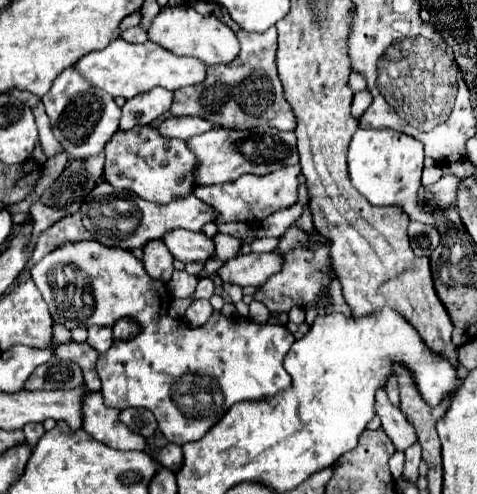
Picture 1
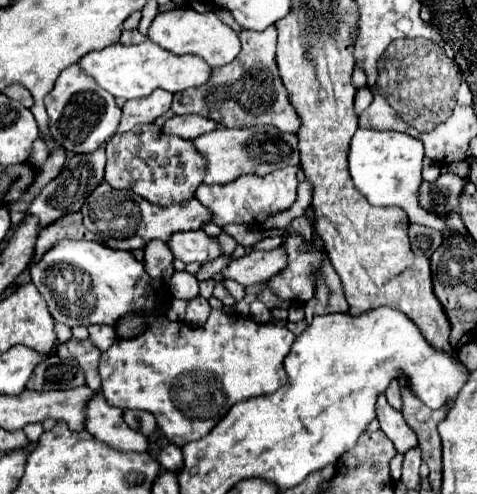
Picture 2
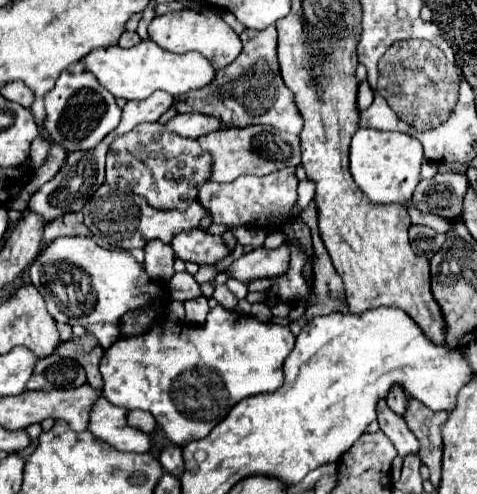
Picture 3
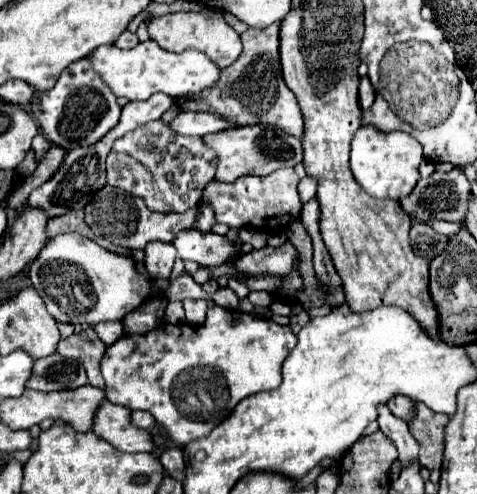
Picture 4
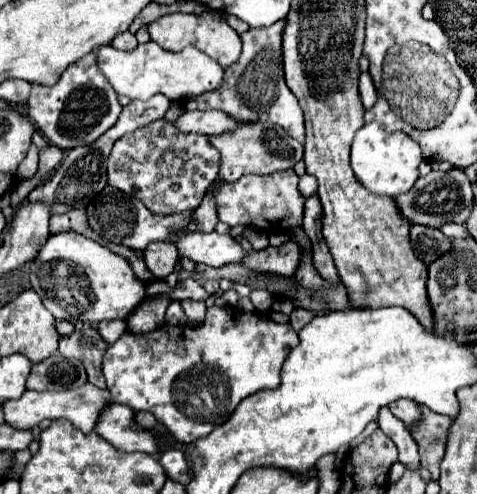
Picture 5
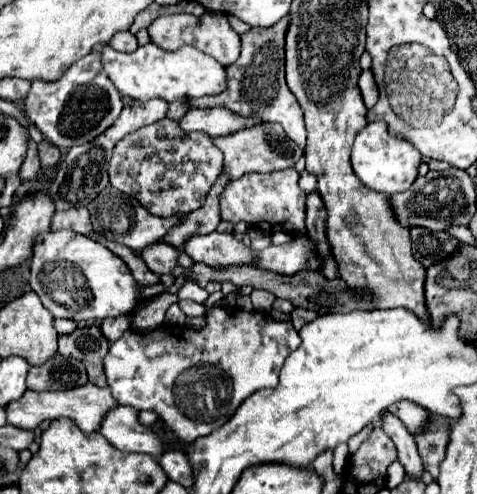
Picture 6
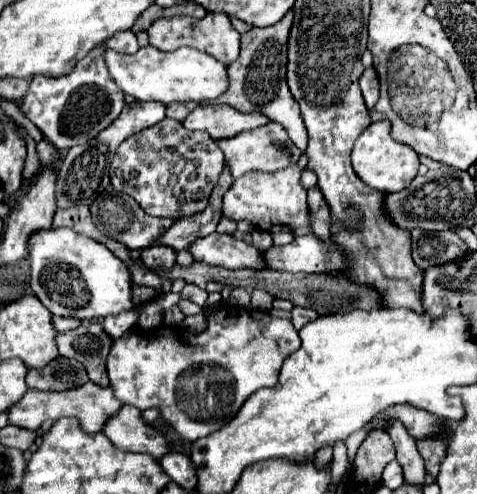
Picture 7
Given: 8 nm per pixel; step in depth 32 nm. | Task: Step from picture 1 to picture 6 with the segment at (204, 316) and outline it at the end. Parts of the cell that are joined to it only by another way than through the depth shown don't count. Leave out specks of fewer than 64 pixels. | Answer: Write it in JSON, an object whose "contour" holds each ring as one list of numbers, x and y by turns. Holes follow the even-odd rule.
{"contour":[[180,300,178,302,178,306,182,308,182,312,186,314,186,316,204,316,206,314,206,308,202,306,202,304,196,304,196,302,192,302,192,300]]}

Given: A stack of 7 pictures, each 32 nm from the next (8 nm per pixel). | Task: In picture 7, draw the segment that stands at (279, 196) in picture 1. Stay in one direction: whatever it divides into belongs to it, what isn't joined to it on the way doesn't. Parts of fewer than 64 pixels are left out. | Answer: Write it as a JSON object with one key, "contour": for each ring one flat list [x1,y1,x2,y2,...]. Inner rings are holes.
{"contour":[[298,164,276,172,246,172,244,176,236,178,232,188,224,194,222,214,236,222,248,220,256,228,270,234,292,232,294,236,302,236,312,232,308,224,310,210,306,204,306,188,302,188,300,184,300,172,302,170,298,168]]}

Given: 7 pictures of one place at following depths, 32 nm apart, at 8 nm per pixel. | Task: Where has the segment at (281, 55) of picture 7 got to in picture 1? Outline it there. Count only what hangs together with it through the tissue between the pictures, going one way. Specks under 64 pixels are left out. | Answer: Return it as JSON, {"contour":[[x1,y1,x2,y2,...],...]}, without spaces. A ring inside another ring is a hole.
{"contour":[[272,26,262,34,240,30,236,36,242,46,236,60,224,66,210,66,208,80,204,80,204,84,174,92,170,112,174,116,200,116,212,120,216,126,236,130,256,126,294,130,296,116,284,98,284,88,276,72,276,28]]}

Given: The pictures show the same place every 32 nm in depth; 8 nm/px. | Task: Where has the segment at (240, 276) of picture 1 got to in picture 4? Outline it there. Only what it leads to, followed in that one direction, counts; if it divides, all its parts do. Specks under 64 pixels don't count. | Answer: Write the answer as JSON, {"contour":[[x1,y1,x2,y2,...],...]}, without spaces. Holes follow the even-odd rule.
{"contour":[[284,242,280,248,266,246,260,250,252,250,240,256,240,260,236,260,236,266,240,268,240,272,248,272,248,276,288,276,294,268,296,258,298,250,294,248,294,244]]}

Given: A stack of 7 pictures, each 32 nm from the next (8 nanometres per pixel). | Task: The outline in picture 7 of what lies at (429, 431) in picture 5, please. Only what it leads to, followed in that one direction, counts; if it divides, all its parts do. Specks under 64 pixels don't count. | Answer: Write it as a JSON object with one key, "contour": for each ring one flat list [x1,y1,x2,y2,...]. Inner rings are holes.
{"contour":[[432,438,432,440,420,440,418,442,418,452,426,462,426,472,430,476,438,476,440,462,446,456,446,440,444,438]]}

